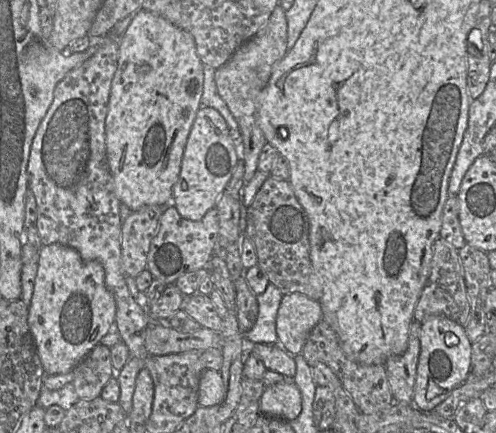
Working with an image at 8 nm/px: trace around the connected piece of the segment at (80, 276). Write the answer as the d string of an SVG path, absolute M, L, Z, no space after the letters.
M61 244L40 248L28 325L45 375L72 372L109 333L115 315L116 302L105 286L105 270L100 262L84 262L77 250Z

